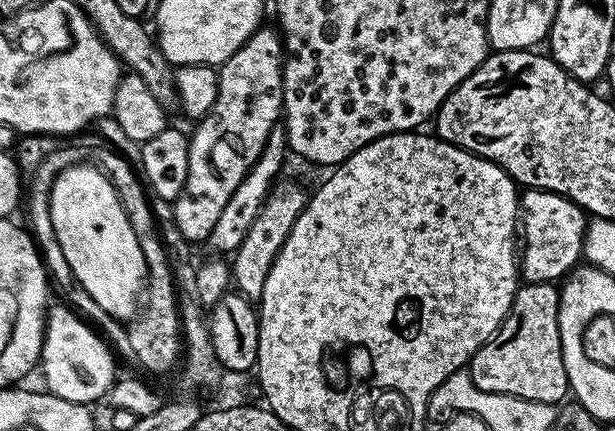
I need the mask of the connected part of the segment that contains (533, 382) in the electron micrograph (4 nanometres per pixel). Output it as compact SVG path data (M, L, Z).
M522 282L518 286L507 317L467 364L471 381L483 393L514 395L554 405L566 402L570 389L559 341L560 296L553 283Z

